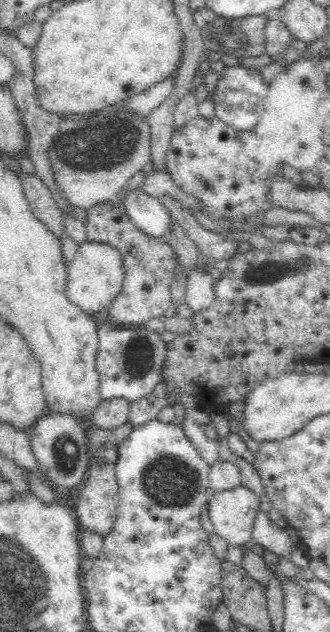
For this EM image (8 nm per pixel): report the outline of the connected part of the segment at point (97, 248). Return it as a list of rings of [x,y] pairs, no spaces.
[[[89,240],[79,243],[66,271],[66,297],[88,315],[94,316],[97,312],[106,310],[122,290],[124,282],[122,256],[110,244]]]

